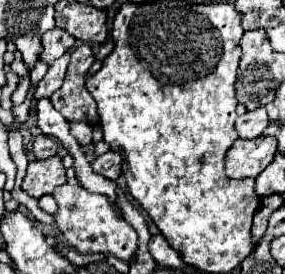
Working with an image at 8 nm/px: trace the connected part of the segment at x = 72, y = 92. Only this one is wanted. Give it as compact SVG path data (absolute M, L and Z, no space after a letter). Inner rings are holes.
M88 44L78 46L72 52L70 66L66 70L64 86L50 96L52 106L68 120L68 122L88 122L88 124L98 124L98 112L96 112L96 102L90 96L90 92L84 86L84 76L88 68L94 62L92 48Z

